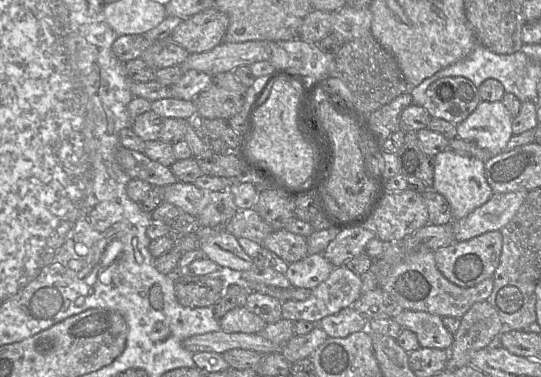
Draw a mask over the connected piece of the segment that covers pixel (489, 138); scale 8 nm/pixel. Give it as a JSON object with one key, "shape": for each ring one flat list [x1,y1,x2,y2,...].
{"shape":[[482,101,457,125,458,138,492,154,503,152,512,133,513,117,501,101]]}

